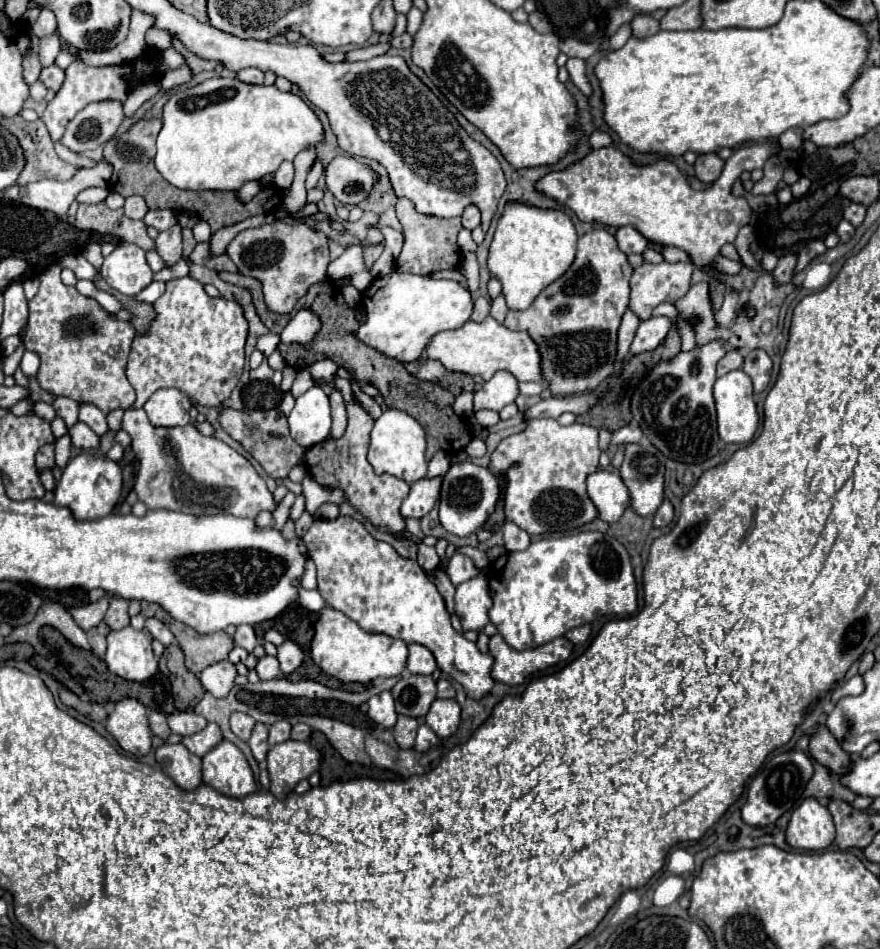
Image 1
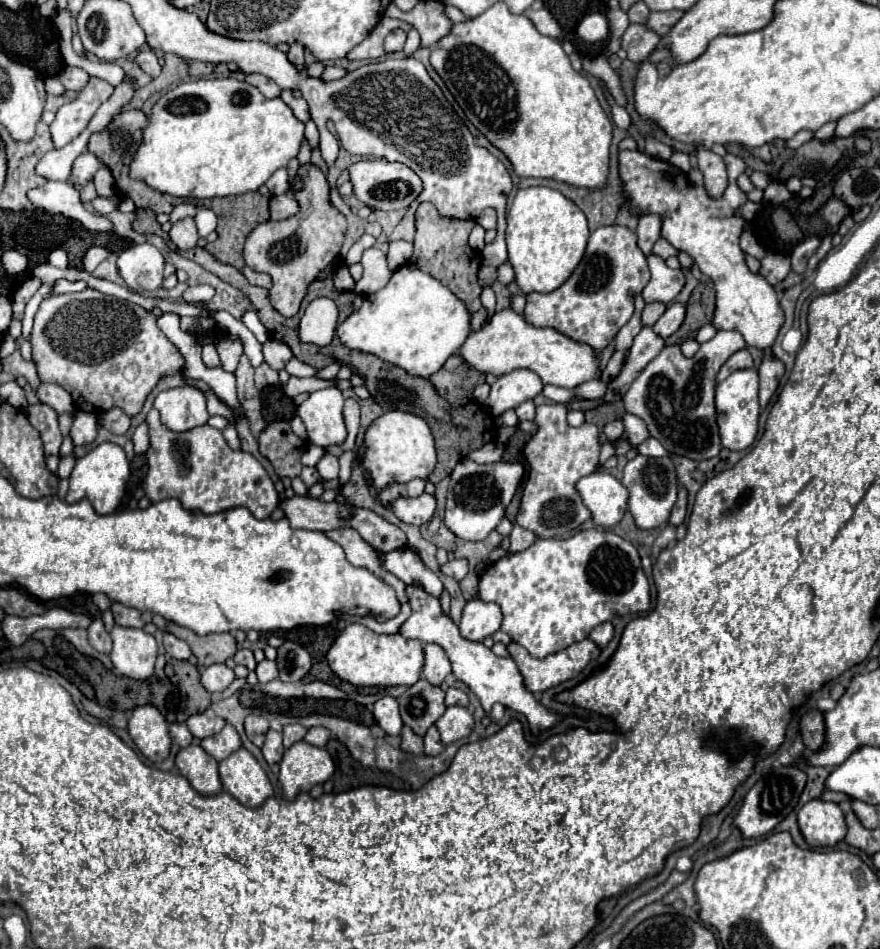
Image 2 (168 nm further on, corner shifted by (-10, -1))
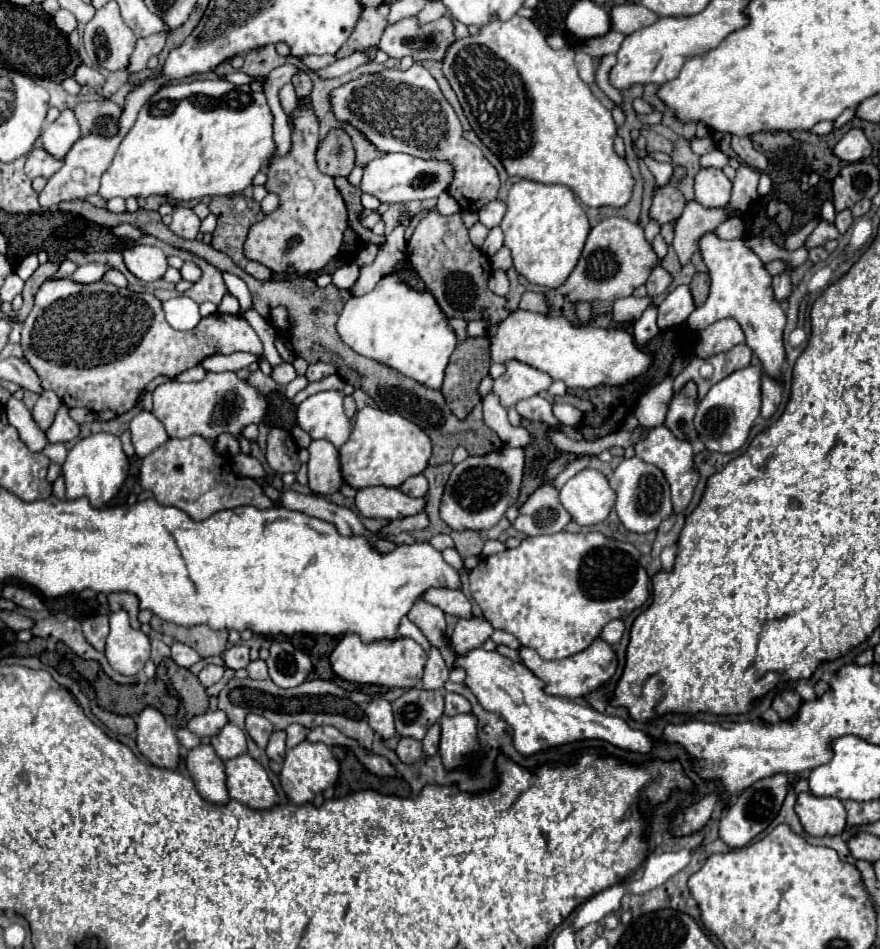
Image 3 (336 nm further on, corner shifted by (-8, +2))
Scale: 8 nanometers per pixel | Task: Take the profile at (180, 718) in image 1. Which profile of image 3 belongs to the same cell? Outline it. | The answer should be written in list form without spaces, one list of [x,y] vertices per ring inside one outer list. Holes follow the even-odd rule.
[[[206,711],[204,715],[196,715],[190,723],[188,723],[188,729],[192,733],[196,733],[198,737],[214,737],[224,725],[228,723],[228,717],[224,711]]]

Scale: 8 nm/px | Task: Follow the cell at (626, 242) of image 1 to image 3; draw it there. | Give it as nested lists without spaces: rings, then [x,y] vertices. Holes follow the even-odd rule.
[[[670,185],[660,187],[654,195],[654,201],[652,201],[652,207],[650,207],[650,217],[660,221],[660,225],[674,221],[682,215],[684,205],[686,205],[686,199],[684,199],[680,189],[670,187]]]

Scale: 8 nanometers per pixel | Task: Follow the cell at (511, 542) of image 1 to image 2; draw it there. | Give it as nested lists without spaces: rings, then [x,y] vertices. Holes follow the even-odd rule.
[[[514,526],[514,530],[510,532],[510,552],[522,552],[526,548],[530,548],[534,542],[538,540],[538,536],[522,526]]]

